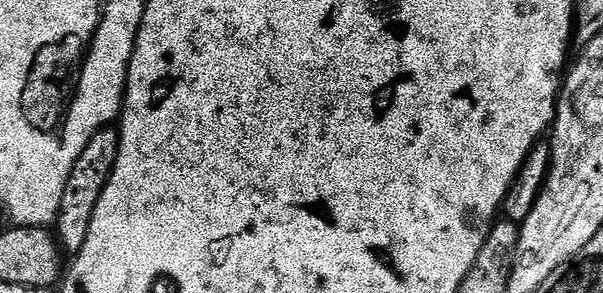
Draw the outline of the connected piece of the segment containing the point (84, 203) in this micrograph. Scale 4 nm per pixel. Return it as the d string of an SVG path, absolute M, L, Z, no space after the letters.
M107 127L101 129L80 151L80 159L72 167L72 175L68 175L68 183L64 183L62 210L58 212L56 222L56 240L67 254L77 255L84 247L84 239L88 239L88 227L92 227L92 215L96 203L100 203L100 195L116 167L116 159L120 151L118 129Z

